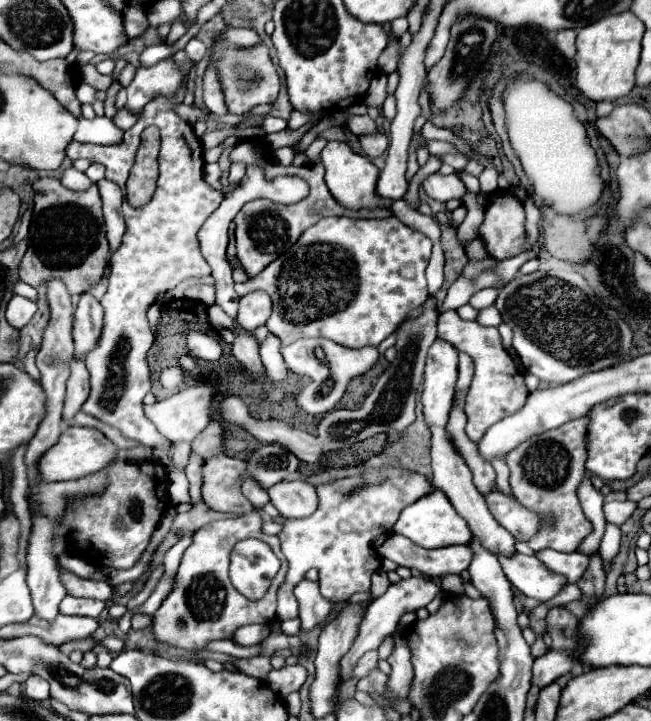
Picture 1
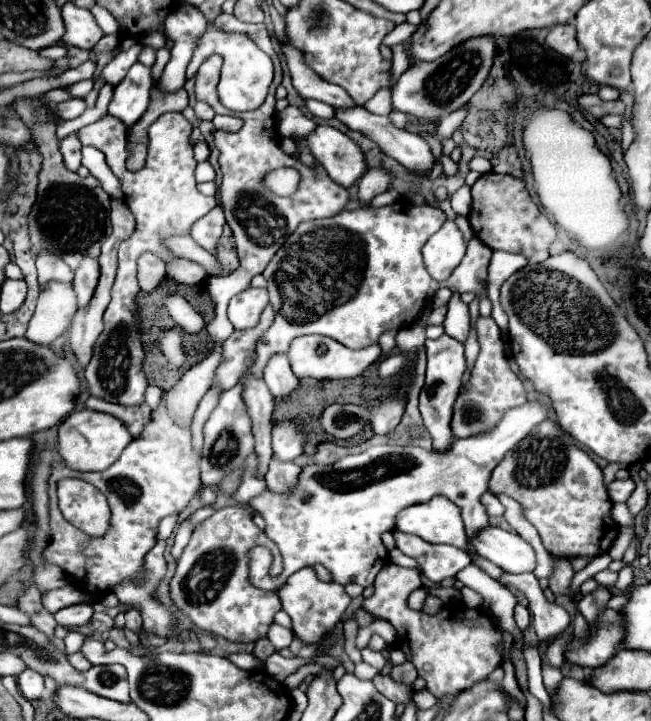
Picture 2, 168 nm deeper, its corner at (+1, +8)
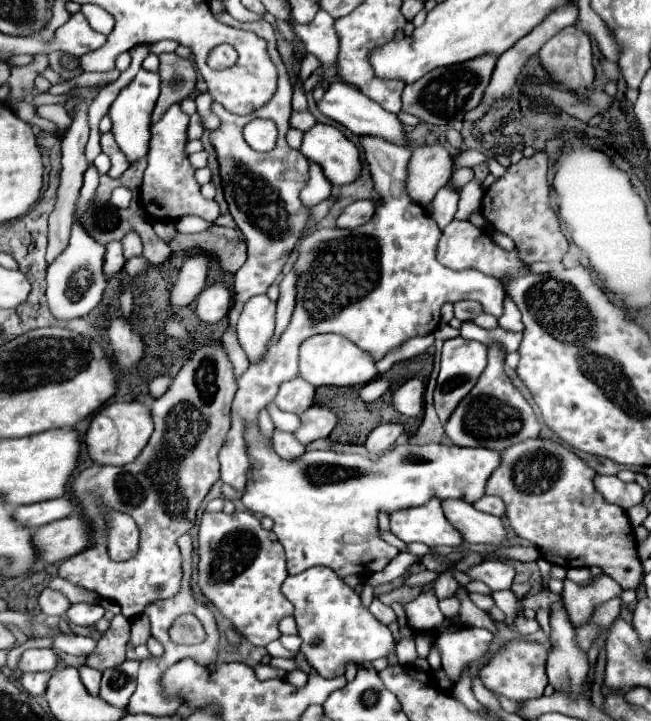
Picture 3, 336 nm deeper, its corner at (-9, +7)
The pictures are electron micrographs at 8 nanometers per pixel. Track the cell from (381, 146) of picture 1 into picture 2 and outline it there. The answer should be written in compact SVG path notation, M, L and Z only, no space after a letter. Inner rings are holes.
M306 100L306 108L316 118L322 118L322 120L330 120L330 118L336 116L336 110L330 104L324 104L324 102L318 102L318 100Z

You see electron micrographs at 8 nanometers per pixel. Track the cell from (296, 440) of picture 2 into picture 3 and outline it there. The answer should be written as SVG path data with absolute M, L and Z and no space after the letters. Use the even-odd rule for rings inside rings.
M314 405L308 409L308 413L304 413L304 417L300 417L300 421L302 421L302 425L294 435L298 437L298 441L302 441L306 445L314 439L328 437L330 431L334 429L338 417L334 411L330 411L322 405Z

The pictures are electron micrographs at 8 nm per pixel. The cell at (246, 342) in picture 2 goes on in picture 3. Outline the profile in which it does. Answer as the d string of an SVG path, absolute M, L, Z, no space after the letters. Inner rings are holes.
M296 269L288 271L286 277L280 283L280 297L278 297L278 313L276 313L276 331L270 343L276 343L276 337L280 337L280 333L284 333L284 329L290 323L294 305L296 305L296 281L298 281L298 273Z

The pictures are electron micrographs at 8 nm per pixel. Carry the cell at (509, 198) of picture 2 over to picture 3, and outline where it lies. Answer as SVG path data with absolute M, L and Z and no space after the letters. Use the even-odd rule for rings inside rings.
M538 151L532 157L522 157L516 165L510 165L506 175L502 175L484 195L482 201L482 215L492 223L492 227L500 229L508 237L514 239L516 247L520 249L520 257L530 265L536 261L562 261L568 253L568 239L560 229L560 221L556 211L550 207L550 183L548 183L548 153Z

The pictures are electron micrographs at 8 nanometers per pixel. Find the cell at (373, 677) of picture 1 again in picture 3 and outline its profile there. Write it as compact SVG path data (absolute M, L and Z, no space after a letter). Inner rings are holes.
M310 567L298 575L290 575L282 593L294 603L294 619L298 625L298 637L302 639L300 653L306 661L326 679L340 677L348 663L364 663L380 657L388 657L392 651L392 633L382 625L368 607L362 605L360 595L348 587L332 569Z

